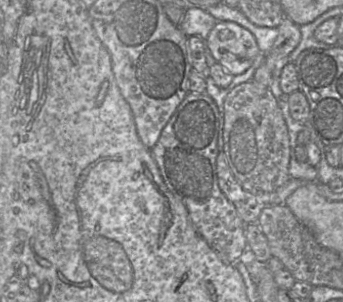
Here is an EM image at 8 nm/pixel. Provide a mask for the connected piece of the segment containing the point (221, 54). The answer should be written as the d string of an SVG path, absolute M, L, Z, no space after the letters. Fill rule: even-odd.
M218 21L205 41L215 61L233 76L246 72L260 53L254 35L231 21Z

